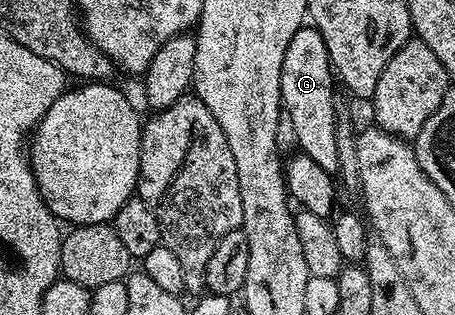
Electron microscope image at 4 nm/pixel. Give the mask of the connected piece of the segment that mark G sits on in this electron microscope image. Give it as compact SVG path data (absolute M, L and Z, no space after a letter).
M314 26L299 28L285 50L285 62L281 62L279 99L282 111L289 118L289 122L293 122L293 134L298 151L308 155L330 174L338 173L339 170L335 133L335 88L337 89L337 80L333 75L325 38L321 38Z

